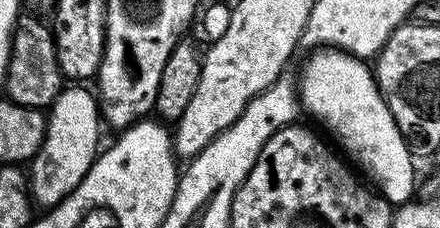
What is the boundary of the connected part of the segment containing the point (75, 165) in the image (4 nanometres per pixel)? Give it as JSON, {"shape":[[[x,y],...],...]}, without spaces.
{"shape":[[[65,86],[47,112],[44,144],[30,161],[30,195],[37,208],[51,209],[59,205],[72,194],[96,162],[101,146],[102,111],[97,96],[91,90],[83,91],[80,87],[83,86]]]}

